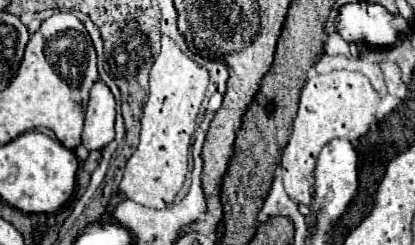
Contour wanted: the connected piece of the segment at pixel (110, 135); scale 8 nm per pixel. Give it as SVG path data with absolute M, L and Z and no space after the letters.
M97 82L91 88L91 98L85 110L83 146L93 150L103 150L115 138L115 98L107 84Z

